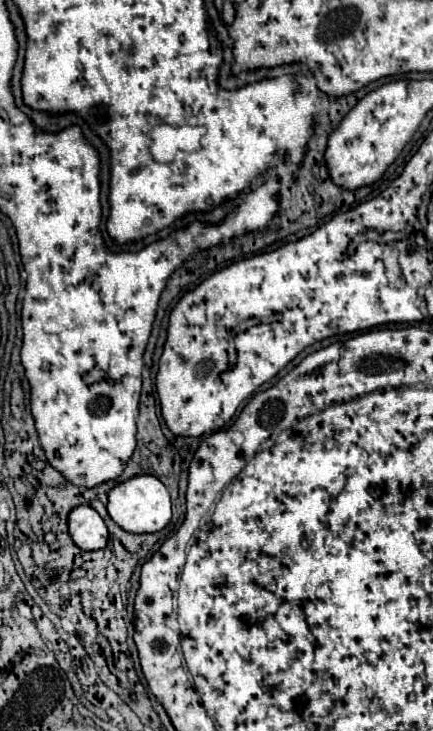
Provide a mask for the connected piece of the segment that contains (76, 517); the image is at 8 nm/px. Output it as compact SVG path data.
M79 505L69 513L69 535L73 537L75 545L85 551L103 549L109 539L107 525L89 505Z

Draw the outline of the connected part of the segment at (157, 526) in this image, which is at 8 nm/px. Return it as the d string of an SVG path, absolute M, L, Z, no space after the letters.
M137 475L109 491L107 511L111 519L129 533L155 533L161 531L171 519L171 501L165 485L153 475Z

